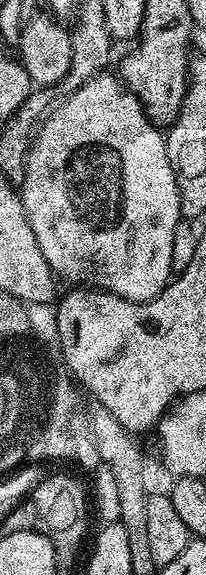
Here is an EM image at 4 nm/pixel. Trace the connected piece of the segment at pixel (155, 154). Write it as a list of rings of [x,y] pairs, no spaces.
[[[96,75],[78,90],[65,95],[44,116],[38,131],[35,133],[31,148],[28,149],[28,161],[26,162],[26,174],[23,184],[19,185],[20,199],[24,202],[26,218],[30,222],[30,230],[34,230],[34,238],[38,238],[38,246],[46,258],[46,262],[52,267],[57,277],[65,276],[76,286],[87,286],[102,292],[109,292],[115,296],[121,296],[127,300],[133,300],[141,304],[152,300],[173,279],[172,255],[174,254],[174,230],[182,222],[180,210],[180,195],[178,194],[178,182],[174,170],[170,166],[168,157],[168,141],[165,133],[150,122],[150,118],[144,112],[144,107],[138,102],[138,98],[124,85],[119,75]]]

